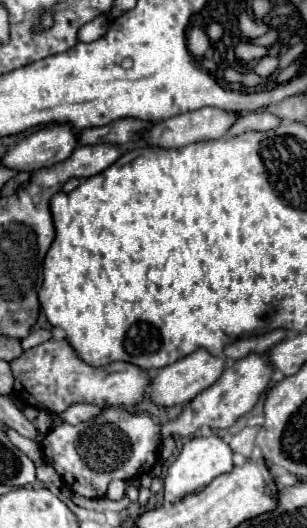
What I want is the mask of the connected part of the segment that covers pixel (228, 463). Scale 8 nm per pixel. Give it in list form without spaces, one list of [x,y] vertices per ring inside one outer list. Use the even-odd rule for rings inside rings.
[[[208,435],[208,437],[194,437],[188,443],[184,443],[180,455],[176,461],[170,465],[166,477],[164,477],[164,499],[170,503],[182,501],[190,493],[202,491],[214,477],[228,473],[234,469],[232,463],[232,449],[228,443],[224,443],[218,435]]]

